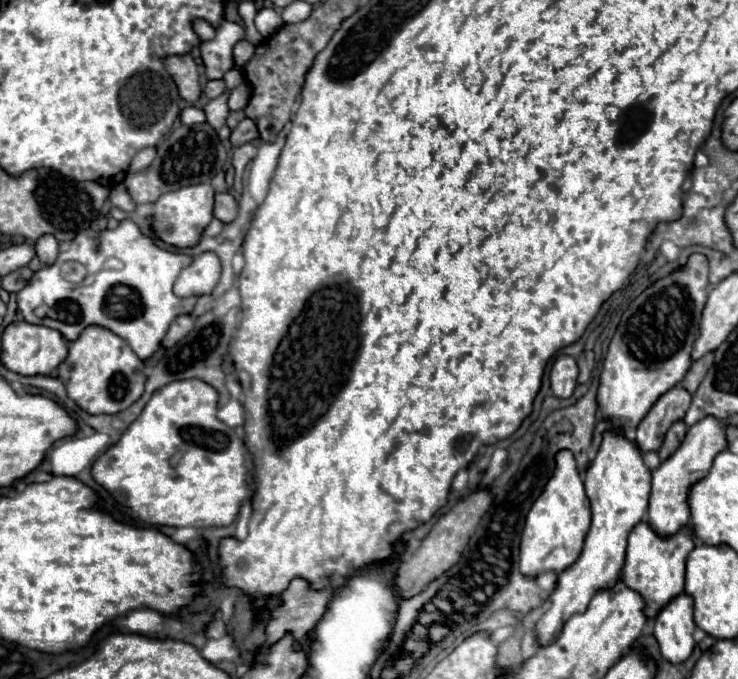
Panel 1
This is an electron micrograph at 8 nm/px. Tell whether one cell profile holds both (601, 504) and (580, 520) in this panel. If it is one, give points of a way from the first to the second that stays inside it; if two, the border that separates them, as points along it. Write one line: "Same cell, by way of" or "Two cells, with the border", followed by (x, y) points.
Two cells, with the border (557, 576), (566, 571), (566, 569), (569, 569), (580, 558), (586, 535), (590, 530), (591, 507), (590, 500), (584, 489), (582, 473)

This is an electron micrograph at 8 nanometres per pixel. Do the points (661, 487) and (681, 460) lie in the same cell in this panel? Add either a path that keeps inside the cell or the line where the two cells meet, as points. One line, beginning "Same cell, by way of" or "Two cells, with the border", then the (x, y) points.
Same cell, by way of (658, 479)

